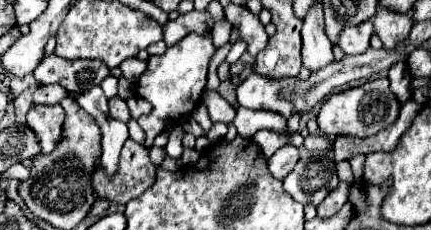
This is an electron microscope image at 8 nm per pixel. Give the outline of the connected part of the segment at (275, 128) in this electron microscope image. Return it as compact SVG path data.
M239 108L233 124L237 132L247 138L251 138L257 130L271 130L279 136L287 136L289 144L293 144L297 148L303 144L303 136L299 132L291 134L287 130L287 120L277 112L255 112L249 108Z

